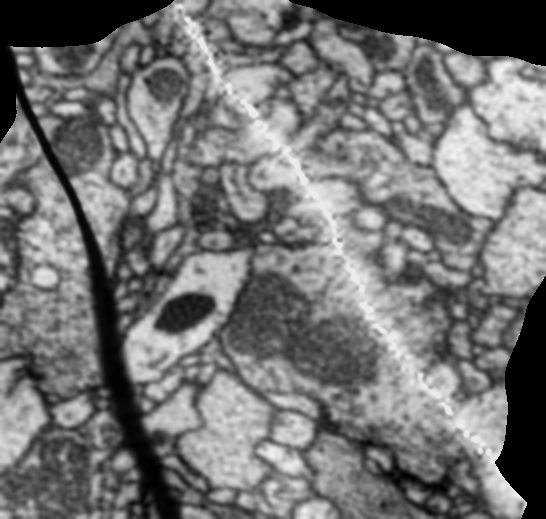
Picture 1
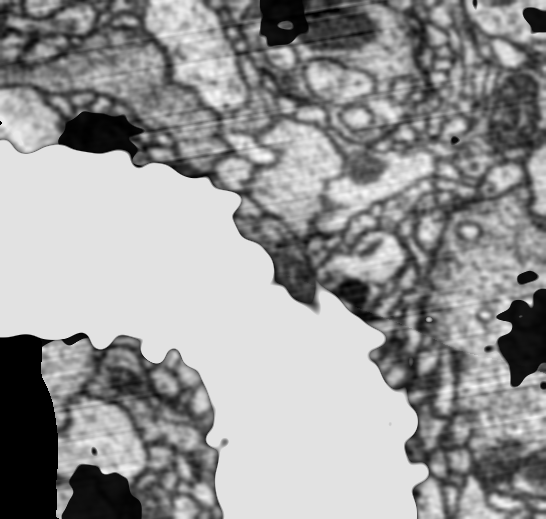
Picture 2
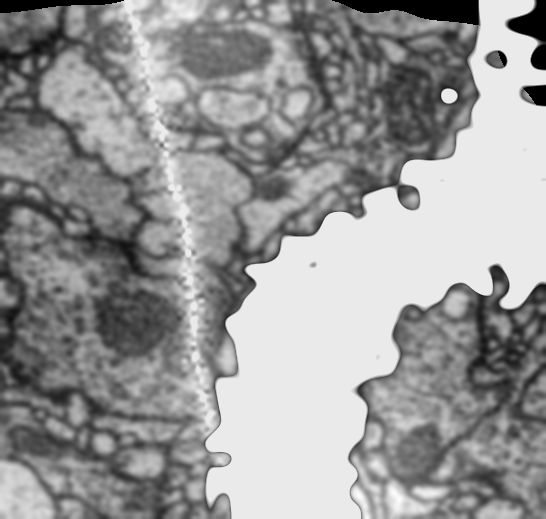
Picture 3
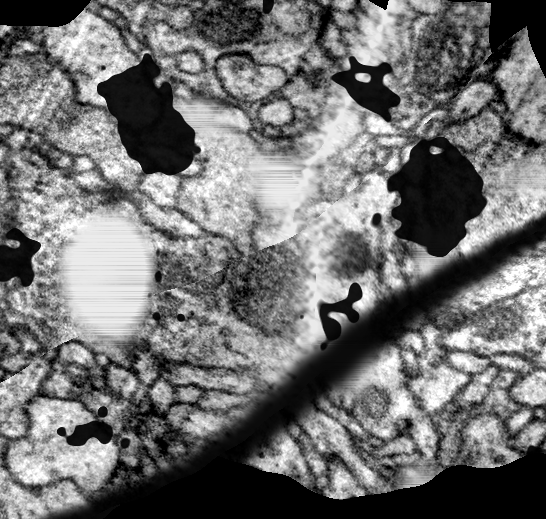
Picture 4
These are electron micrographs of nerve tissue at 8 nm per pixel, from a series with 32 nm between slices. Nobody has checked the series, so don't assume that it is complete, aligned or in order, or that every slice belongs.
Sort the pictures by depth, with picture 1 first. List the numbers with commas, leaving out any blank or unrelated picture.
1, 3, 2, 4

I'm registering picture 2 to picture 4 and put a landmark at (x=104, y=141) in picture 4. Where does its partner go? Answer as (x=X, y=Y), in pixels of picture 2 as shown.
(x=184, y=121)

